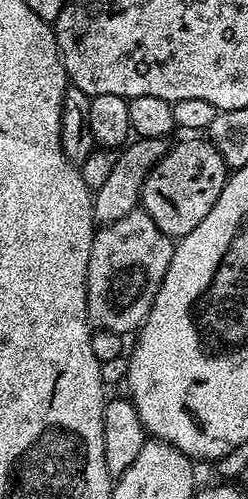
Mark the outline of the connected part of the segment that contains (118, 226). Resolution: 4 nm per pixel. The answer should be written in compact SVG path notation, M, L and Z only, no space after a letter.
M136 210L125 214L125 218L117 218L117 222L102 225L93 238L87 271L87 319L92 329L104 328L120 334L138 333L153 306L153 298L157 298L157 290L161 290L174 249L172 237L157 230L157 222L153 222L145 211Z

